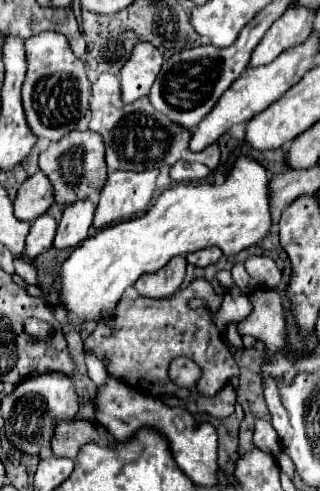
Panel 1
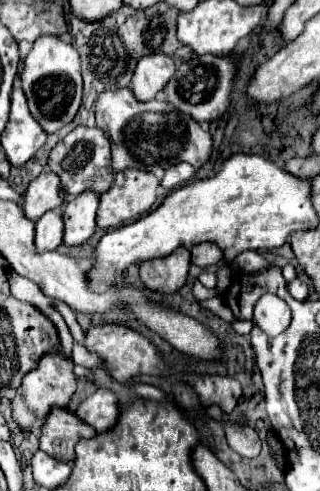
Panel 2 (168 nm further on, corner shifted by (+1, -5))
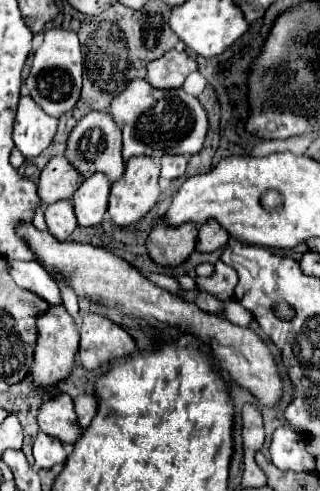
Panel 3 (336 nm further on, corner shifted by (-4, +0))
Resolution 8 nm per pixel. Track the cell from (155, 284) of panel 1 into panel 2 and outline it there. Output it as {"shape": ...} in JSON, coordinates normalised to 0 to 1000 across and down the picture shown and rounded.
{"shape":[[[556,501],[513,525],[456,530],[438,538],[444,574],[494,595],[550,595],[575,582],[594,542],[594,509]]]}

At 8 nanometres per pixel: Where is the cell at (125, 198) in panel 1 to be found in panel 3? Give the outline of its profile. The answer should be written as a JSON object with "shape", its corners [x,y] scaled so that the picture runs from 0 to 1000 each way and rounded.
{"shape":[[[409,320],[391,352],[347,377],[341,438],[359,458],[409,458],[434,450],[497,405],[497,332],[472,320]]]}

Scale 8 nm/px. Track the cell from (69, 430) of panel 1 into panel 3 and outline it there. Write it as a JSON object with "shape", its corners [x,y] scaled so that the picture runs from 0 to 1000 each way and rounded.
{"shape":[[[178,800],[159,817],[134,817],[116,857],[134,882],[178,890],[197,902],[234,902],[253,890],[228,813],[209,800]]]}

